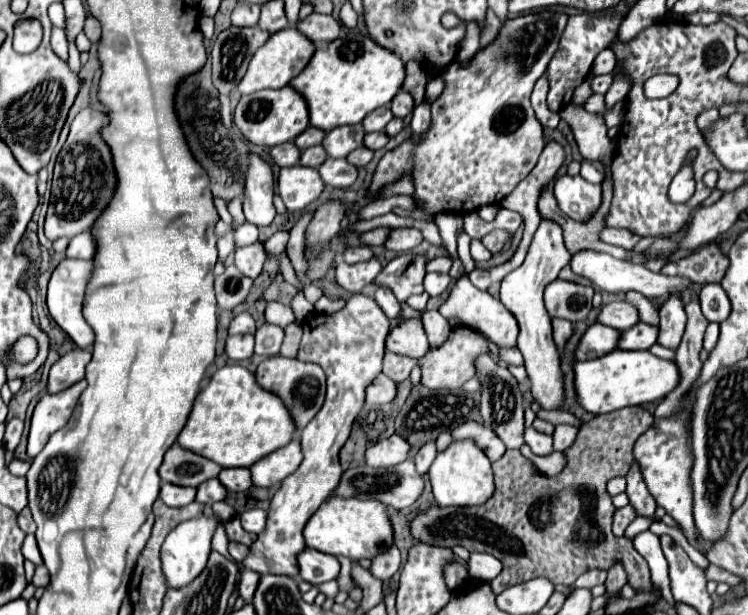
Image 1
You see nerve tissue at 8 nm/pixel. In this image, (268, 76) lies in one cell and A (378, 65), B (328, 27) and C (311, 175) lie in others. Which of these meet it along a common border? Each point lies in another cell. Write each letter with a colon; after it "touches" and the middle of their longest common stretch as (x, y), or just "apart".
A: touches (305, 65)
B: touches (305, 36)
C: apart

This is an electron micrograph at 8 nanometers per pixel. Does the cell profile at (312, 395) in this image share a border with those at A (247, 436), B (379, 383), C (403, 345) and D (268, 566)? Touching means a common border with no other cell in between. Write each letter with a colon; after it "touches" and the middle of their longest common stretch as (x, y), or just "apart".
A: touches (276, 397)
B: apart
C: apart
D: touches (325, 391)

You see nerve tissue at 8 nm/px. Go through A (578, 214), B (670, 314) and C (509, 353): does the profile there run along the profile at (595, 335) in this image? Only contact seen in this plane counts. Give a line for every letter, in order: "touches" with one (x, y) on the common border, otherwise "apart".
A: apart
B: apart
C: apart

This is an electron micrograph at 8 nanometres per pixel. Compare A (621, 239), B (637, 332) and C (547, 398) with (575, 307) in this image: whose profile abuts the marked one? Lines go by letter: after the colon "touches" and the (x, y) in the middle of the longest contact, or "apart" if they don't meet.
A: apart
B: apart
C: touches (543, 299)

